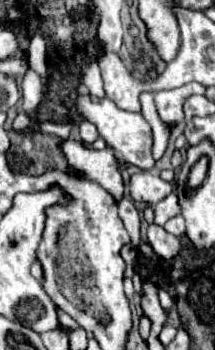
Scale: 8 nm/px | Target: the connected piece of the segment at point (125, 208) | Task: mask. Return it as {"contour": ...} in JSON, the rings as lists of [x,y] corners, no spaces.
{"contour":[[[122,197],[122,201],[118,203],[118,211],[120,211],[120,217],[124,219],[124,225],[130,233],[130,239],[132,239],[132,245],[136,247],[139,254],[142,254],[139,250],[140,247],[140,215],[132,203],[132,199],[128,197]]]}

